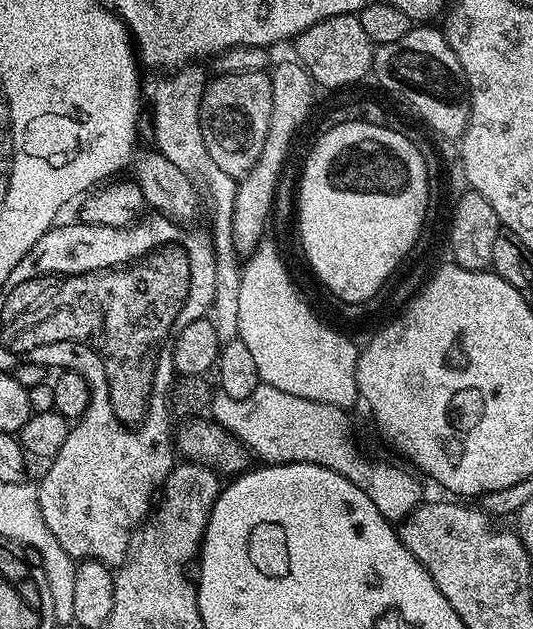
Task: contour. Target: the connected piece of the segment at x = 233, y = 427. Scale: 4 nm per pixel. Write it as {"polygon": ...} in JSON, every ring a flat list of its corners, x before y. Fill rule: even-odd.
{"polygon":[[259,383,256,390,242,399,232,399,220,390,215,391,208,412,211,419,237,437,257,459,262,458,263,463,316,464,343,474,364,490,388,521,400,522,423,501,422,488,410,473,368,462,360,454,351,438,349,413,343,408,316,403]]}

